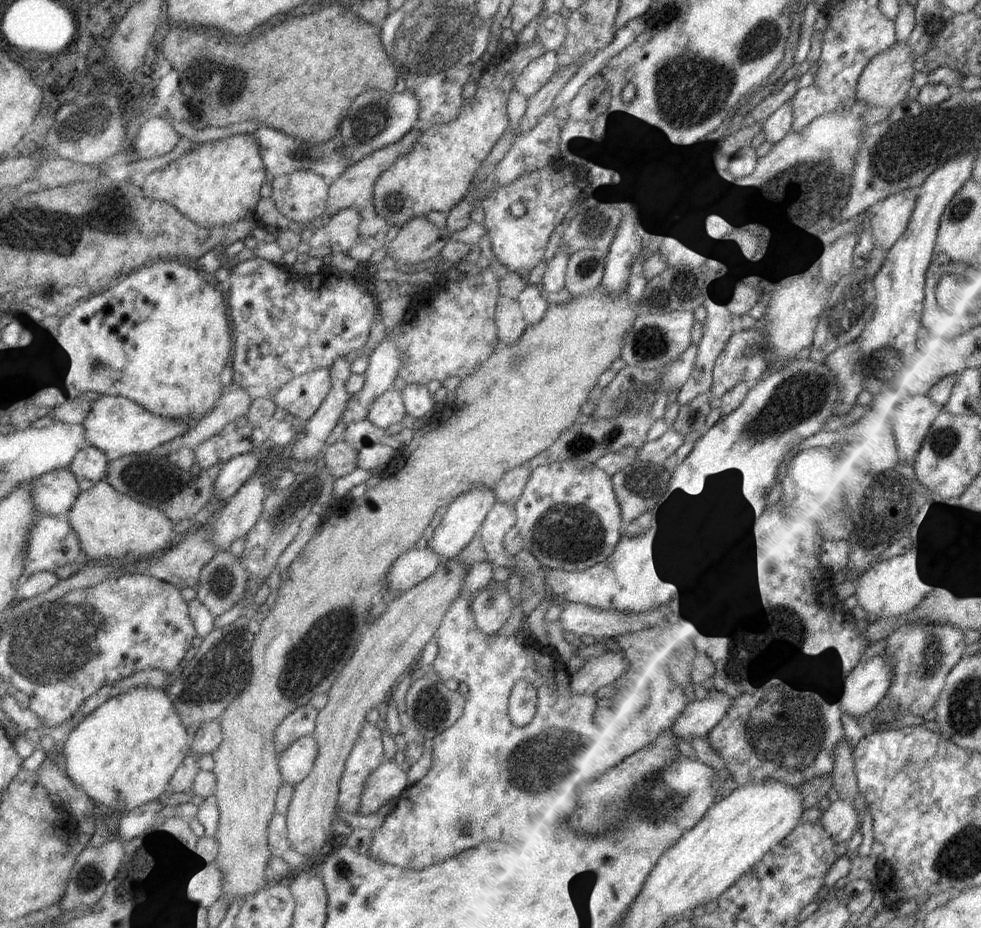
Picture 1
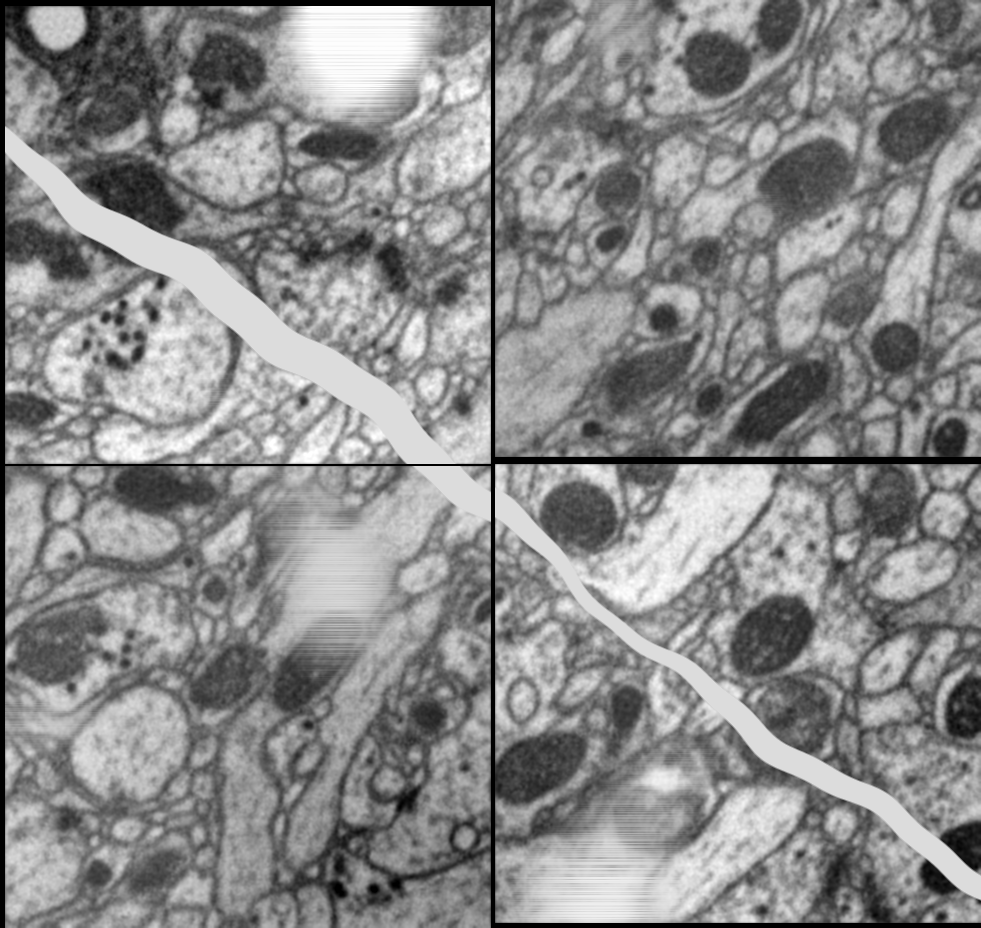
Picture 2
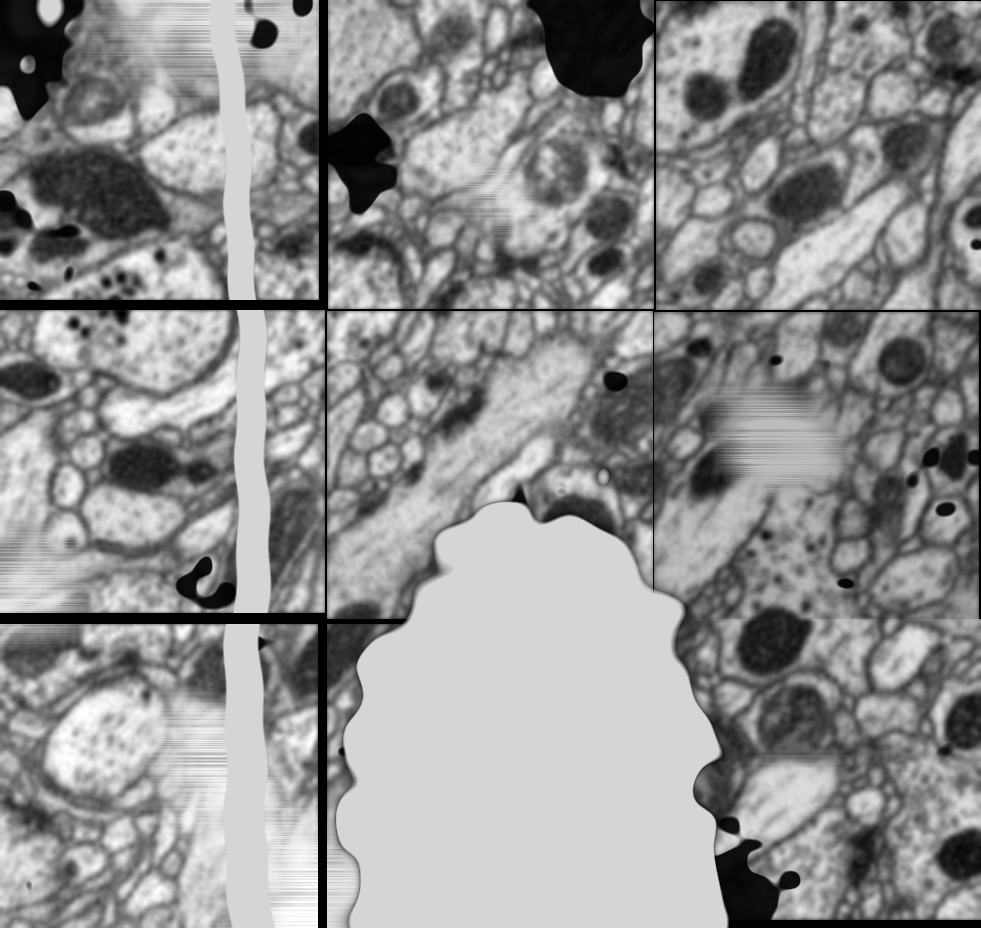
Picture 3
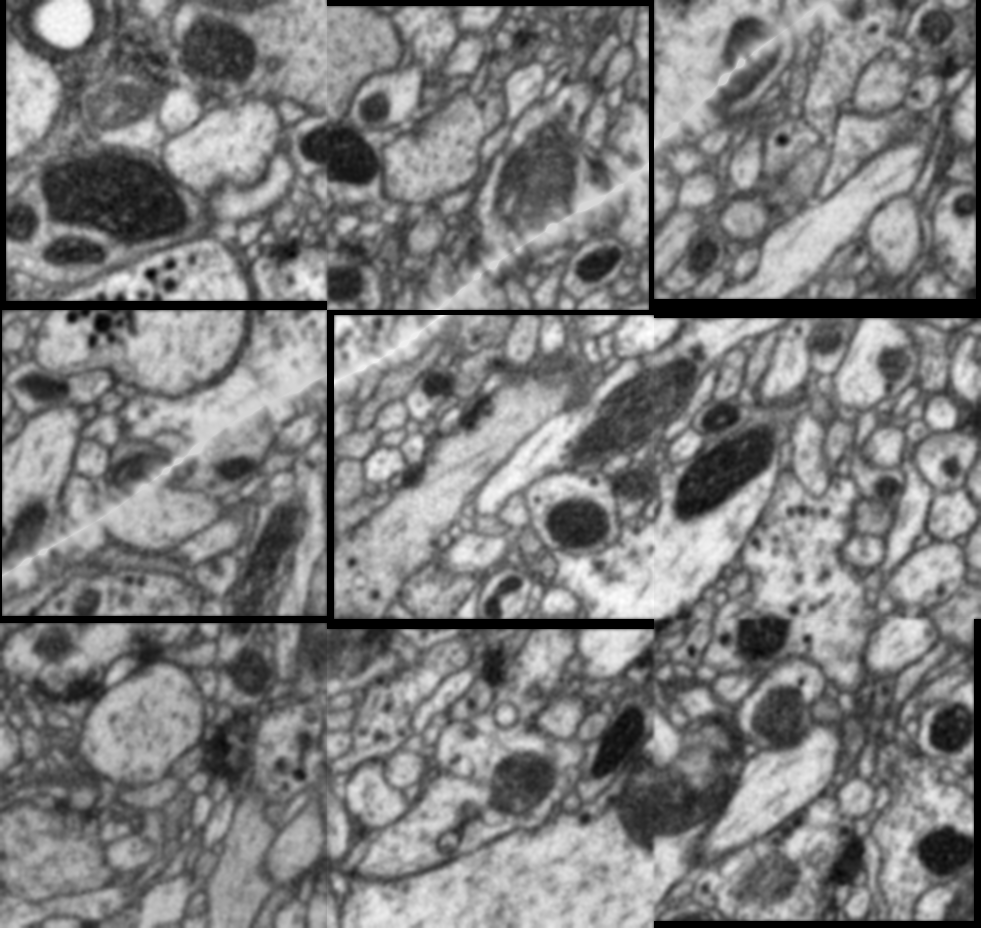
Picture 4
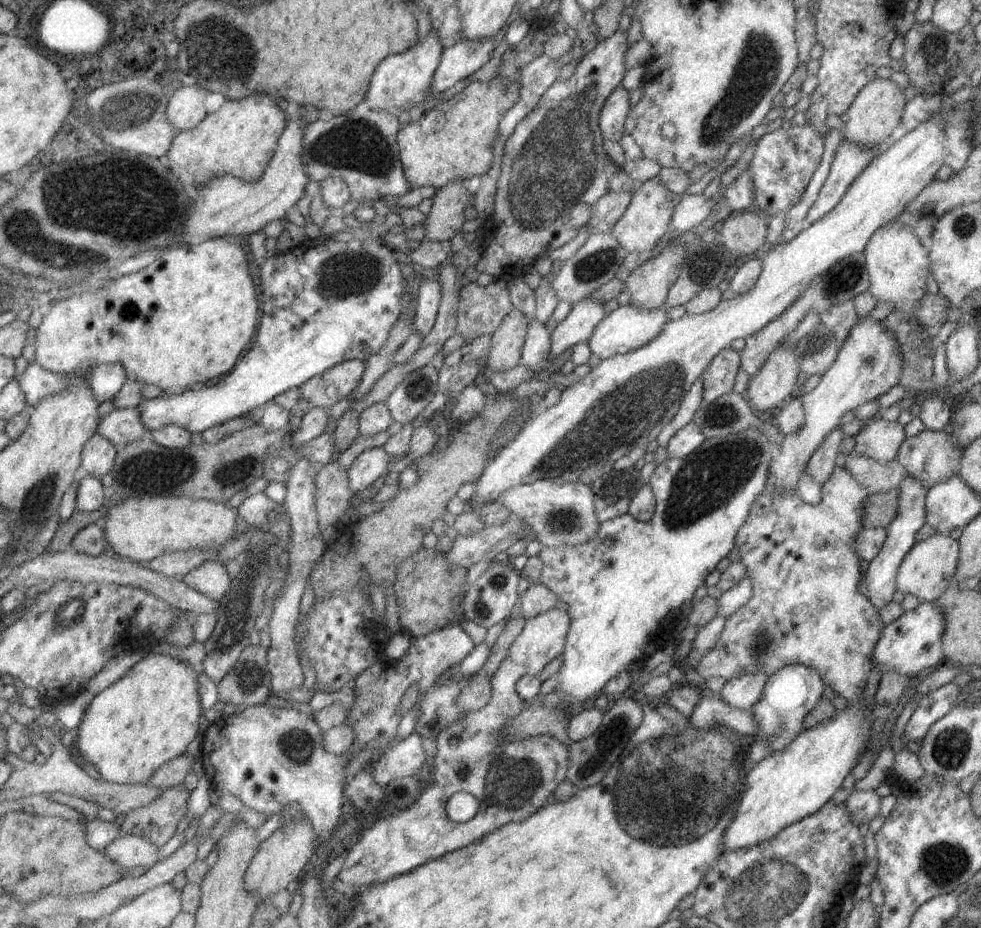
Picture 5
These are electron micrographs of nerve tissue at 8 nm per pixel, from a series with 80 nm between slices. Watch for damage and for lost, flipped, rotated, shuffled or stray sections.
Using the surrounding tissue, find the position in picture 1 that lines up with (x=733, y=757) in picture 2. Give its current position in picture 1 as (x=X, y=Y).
(x=741, y=747)

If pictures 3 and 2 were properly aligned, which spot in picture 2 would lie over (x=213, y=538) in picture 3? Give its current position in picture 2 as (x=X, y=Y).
(x=222, y=558)

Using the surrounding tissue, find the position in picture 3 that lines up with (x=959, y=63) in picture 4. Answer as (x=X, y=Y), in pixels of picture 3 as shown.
(x=965, y=79)

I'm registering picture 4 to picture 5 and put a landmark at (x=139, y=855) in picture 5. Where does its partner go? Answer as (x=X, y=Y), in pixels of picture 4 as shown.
(x=146, y=854)

